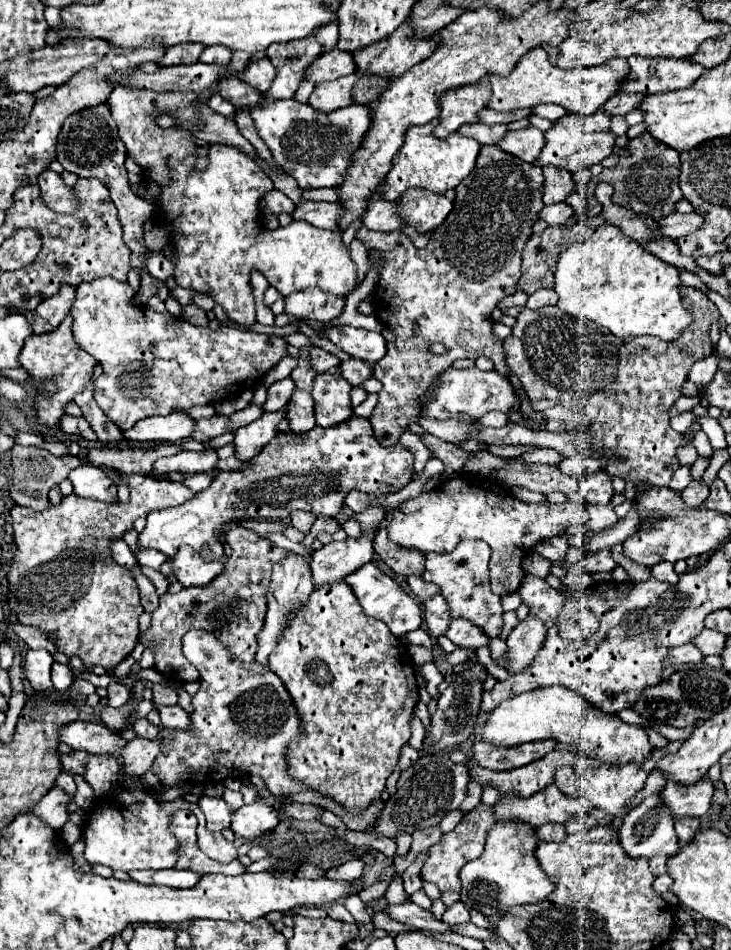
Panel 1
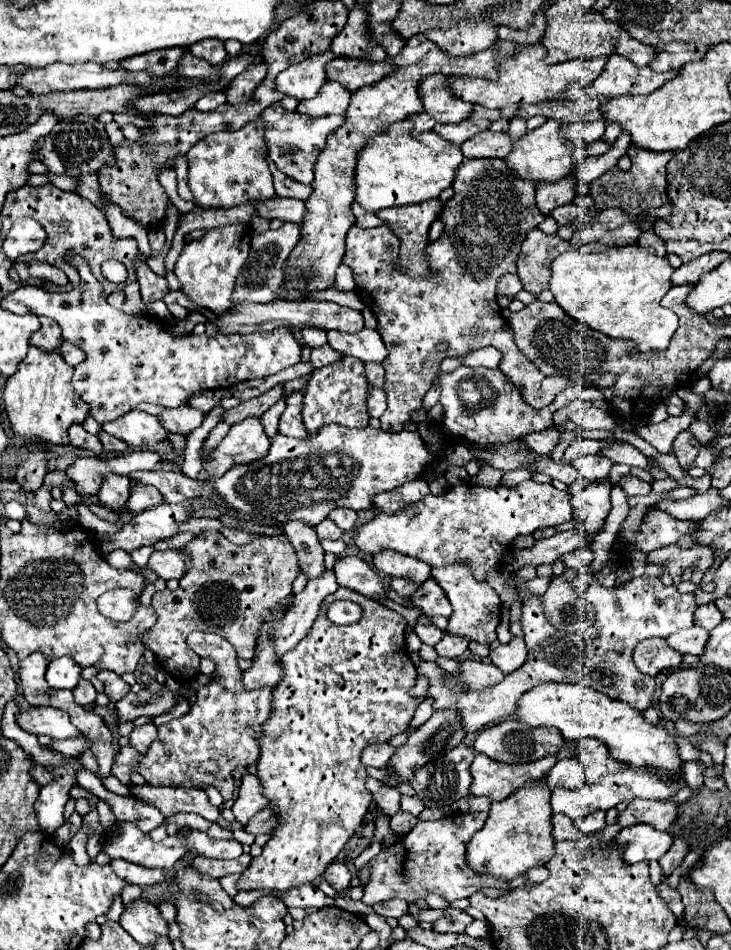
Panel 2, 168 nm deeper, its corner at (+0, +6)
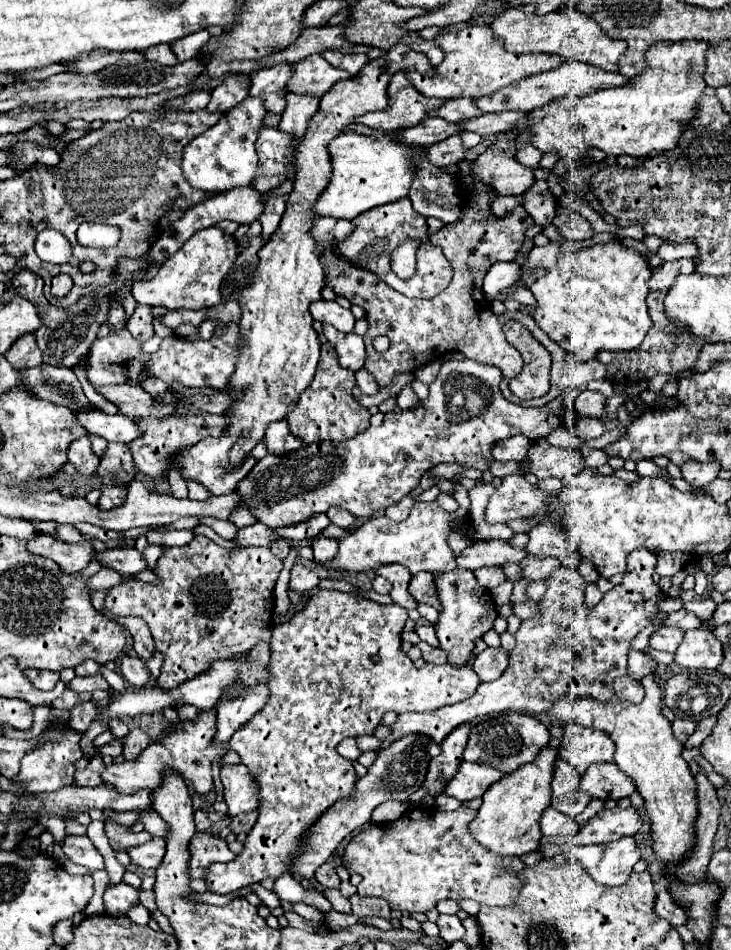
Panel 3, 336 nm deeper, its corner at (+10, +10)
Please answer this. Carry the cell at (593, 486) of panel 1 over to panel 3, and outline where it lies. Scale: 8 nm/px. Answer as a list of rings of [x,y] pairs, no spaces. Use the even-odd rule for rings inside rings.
[[[548,524],[536,526],[530,534],[530,542],[526,546],[526,552],[534,558],[556,558],[564,568],[578,570],[580,556],[568,548],[568,538],[562,538],[556,528],[548,528]]]

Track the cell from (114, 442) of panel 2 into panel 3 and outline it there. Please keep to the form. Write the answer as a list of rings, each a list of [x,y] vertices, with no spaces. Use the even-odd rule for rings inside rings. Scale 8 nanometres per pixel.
[[[124,443],[108,444],[106,456],[102,458],[102,462],[98,466],[100,478],[110,478],[120,486],[128,486],[132,480],[136,480],[134,460],[126,448],[128,446]]]

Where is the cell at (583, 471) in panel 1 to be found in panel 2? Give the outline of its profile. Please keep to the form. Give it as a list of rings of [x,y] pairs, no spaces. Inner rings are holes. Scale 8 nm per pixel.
[[[594,454],[594,456],[580,456],[574,466],[580,472],[580,478],[586,482],[594,482],[594,480],[606,480],[612,462],[606,456]]]

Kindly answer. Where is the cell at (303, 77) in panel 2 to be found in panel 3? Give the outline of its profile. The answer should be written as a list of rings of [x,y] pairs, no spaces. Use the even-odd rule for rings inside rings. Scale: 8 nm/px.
[[[276,64],[250,74],[250,96],[262,98],[264,108],[274,114],[284,112],[286,98],[280,92],[286,92],[286,82],[290,78],[292,64]]]

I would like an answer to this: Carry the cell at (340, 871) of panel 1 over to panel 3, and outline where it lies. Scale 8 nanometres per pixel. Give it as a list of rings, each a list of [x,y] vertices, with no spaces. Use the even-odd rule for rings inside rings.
[[[322,864],[318,870],[316,870],[316,880],[326,886],[326,888],[338,888],[340,886],[340,878],[336,874],[336,870],[330,866],[330,864]]]

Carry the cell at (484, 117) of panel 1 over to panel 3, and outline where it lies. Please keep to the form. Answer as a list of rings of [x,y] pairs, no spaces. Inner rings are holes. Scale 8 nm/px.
[[[458,98],[458,100],[446,100],[440,108],[436,108],[432,112],[432,116],[436,118],[444,118],[444,120],[450,120],[450,122],[460,122],[460,120],[468,120],[468,118],[474,118],[482,114],[474,100],[468,100],[468,98]]]

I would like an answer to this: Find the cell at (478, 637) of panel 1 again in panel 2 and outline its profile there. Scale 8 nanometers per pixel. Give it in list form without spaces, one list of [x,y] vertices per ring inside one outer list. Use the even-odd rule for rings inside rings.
[[[446,634],[434,648],[442,658],[460,658],[468,648],[468,638]]]

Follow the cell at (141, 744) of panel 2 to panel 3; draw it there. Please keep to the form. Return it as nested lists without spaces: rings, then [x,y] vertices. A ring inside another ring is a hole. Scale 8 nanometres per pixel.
[[[140,728],[130,730],[124,740],[126,740],[124,742],[124,758],[126,760],[134,760],[150,744],[150,736],[144,730],[140,730]]]

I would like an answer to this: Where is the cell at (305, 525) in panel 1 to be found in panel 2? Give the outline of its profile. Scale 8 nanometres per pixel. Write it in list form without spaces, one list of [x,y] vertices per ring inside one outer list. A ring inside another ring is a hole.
[[[292,520],[284,526],[284,534],[290,536],[290,542],[298,552],[298,564],[302,572],[306,572],[308,578],[320,576],[324,572],[324,550],[320,546],[314,526],[300,520]]]

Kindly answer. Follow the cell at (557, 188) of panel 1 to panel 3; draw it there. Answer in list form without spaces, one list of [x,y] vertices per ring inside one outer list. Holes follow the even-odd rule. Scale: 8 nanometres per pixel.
[[[544,180],[534,182],[524,196],[526,196],[524,210],[532,216],[534,224],[538,226],[550,224],[552,218],[556,216],[556,198],[550,194],[548,184]]]

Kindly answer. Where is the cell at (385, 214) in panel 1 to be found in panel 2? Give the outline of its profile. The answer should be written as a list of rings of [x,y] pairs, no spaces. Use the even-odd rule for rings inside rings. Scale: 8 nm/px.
[[[358,202],[352,204],[352,212],[354,212],[354,216],[356,216],[356,226],[362,226],[362,228],[376,228],[376,226],[384,224],[384,220],[380,220],[374,212],[364,210]]]

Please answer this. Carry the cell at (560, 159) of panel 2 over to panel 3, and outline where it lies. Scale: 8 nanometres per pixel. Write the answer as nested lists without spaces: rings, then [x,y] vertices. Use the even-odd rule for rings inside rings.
[[[498,146],[486,148],[486,152],[472,162],[470,176],[490,186],[498,196],[524,194],[534,182],[532,170],[520,166],[514,158],[508,158]]]

